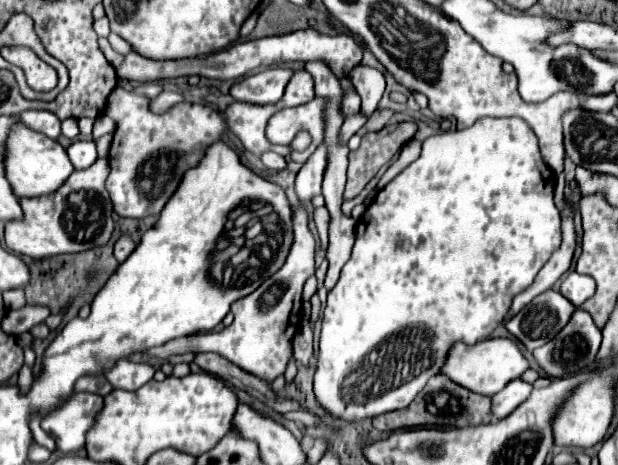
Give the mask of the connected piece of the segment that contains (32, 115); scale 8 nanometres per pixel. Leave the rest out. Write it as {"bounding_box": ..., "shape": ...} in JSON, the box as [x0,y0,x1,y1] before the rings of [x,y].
{"bounding_box":[18,110,60,140],"shape":[[[26,110],[18,114],[18,118],[32,130],[46,134],[48,138],[56,140],[60,136],[60,120],[46,110]]]}

